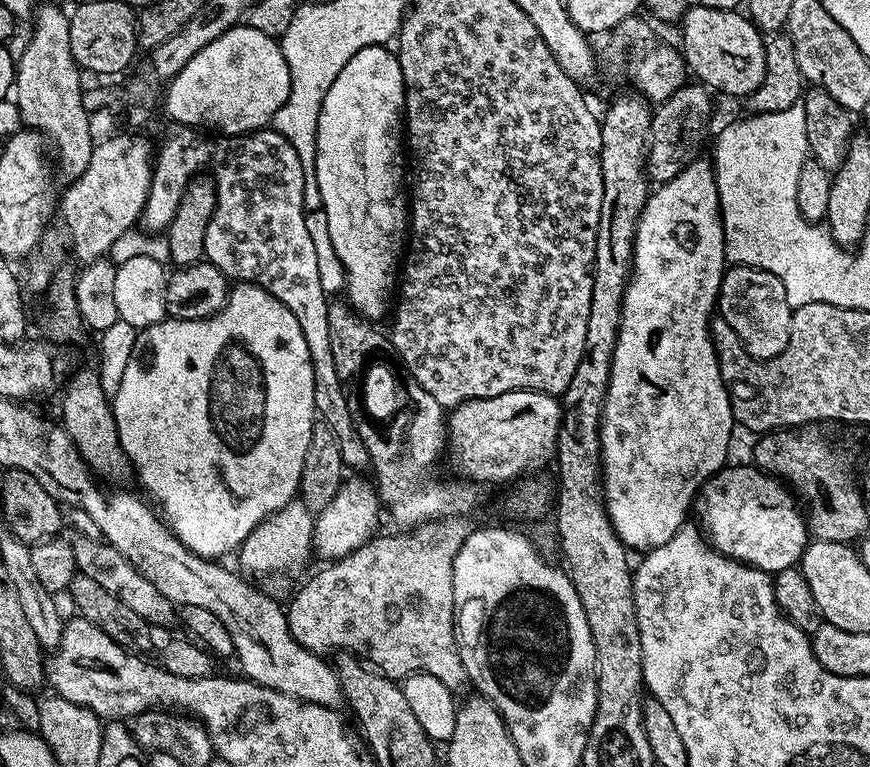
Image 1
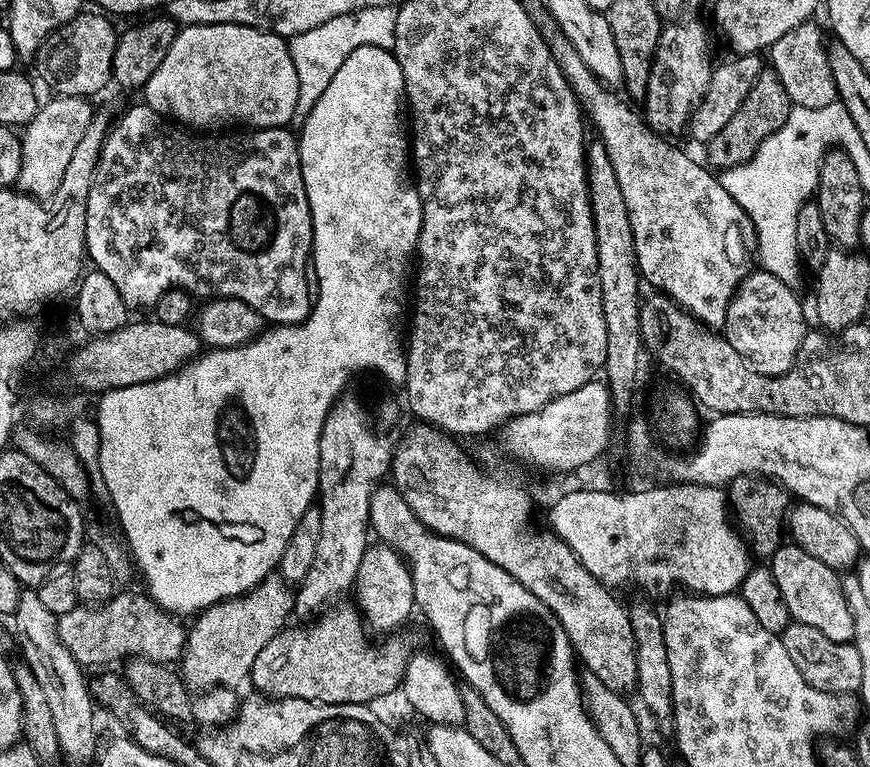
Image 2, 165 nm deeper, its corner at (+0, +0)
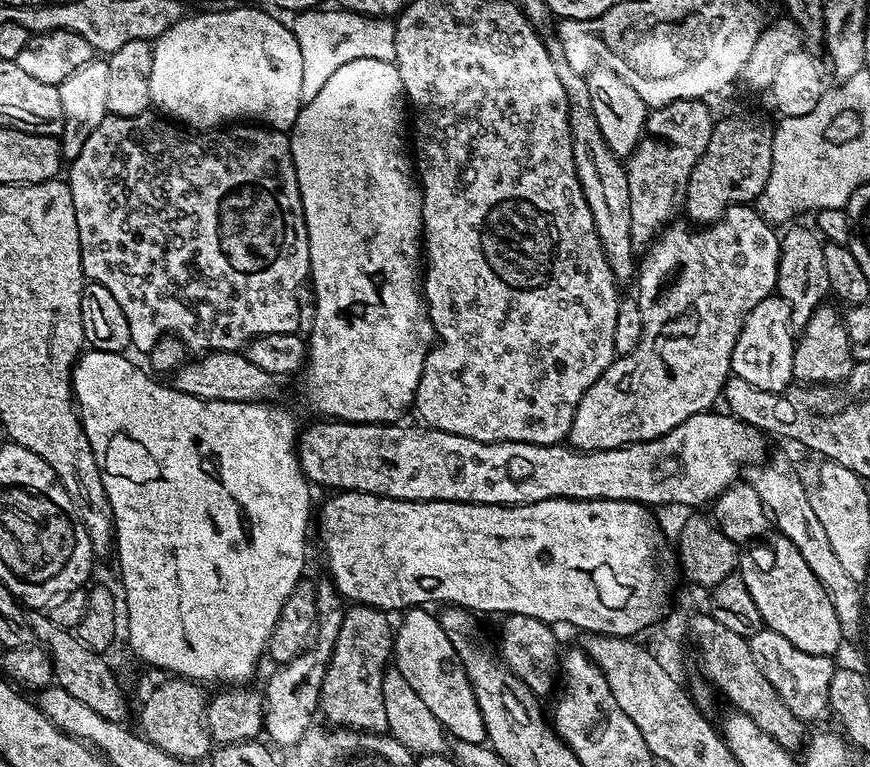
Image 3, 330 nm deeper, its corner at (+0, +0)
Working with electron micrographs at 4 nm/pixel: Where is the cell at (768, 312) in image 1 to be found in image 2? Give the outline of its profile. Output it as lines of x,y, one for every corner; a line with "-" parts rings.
753,270
736,287
728,303
722,335
745,364
763,376
786,374
800,349
806,331
804,308
792,292
793,285
774,278
774,274

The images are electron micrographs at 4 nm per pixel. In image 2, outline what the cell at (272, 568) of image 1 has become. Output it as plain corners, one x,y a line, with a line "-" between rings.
273,574
241,596
199,613
194,620
196,625
191,625
188,646
178,664
185,685
192,690
209,690
224,685
236,686
239,680
247,681
252,675
254,658
258,658
262,646
266,646
270,638
284,631
293,612
293,589
279,575

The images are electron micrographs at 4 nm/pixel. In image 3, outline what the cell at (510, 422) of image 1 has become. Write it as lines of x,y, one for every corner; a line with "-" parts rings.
735,204
724,211
724,215
713,224
700,227
683,228
680,222
673,223
664,229
651,244
647,245
648,252
638,264
638,281
640,280
640,296
638,303
642,314
642,334
638,346
630,350
630,354
617,356
612,365
582,394
582,402
578,402
574,422
568,431
568,440
571,447
577,452
598,452
614,450
615,448
626,447
628,444
642,443
644,440
658,439
676,426
682,425
688,418
698,415
700,412
707,412
713,407
715,400
721,399
724,384
732,371
732,355
734,354
734,342
738,342
738,334
744,325
746,314
762,302
762,298
773,295
776,292
776,279
778,278
778,262
780,261
780,236
777,229
769,224
755,207
747,204

